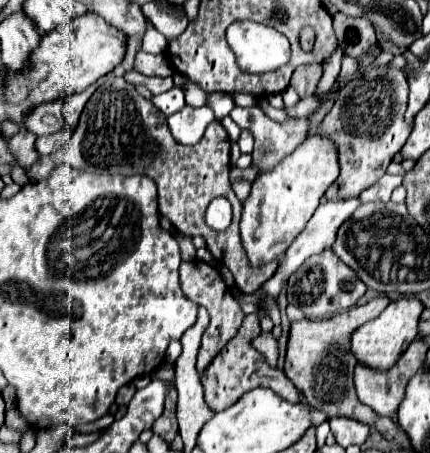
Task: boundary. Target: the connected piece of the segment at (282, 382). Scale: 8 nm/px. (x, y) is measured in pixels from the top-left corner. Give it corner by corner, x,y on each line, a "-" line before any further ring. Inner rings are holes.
247,315
243,319
243,325
239,329
239,333
223,347
223,351
213,359
213,363
207,367
201,383
207,391
207,405
219,413
219,411
225,411
227,407
231,407
233,403
239,401
241,395
245,395
247,391
255,389
255,387
269,387
273,389
277,395
281,395
283,399
287,399
289,403
299,403
299,395
297,395
297,389
295,385
291,385
291,381
287,379
287,375
283,375
283,371
279,369
271,369
261,353
257,349
253,349
253,339
261,335
261,327
259,327
259,317
255,315

